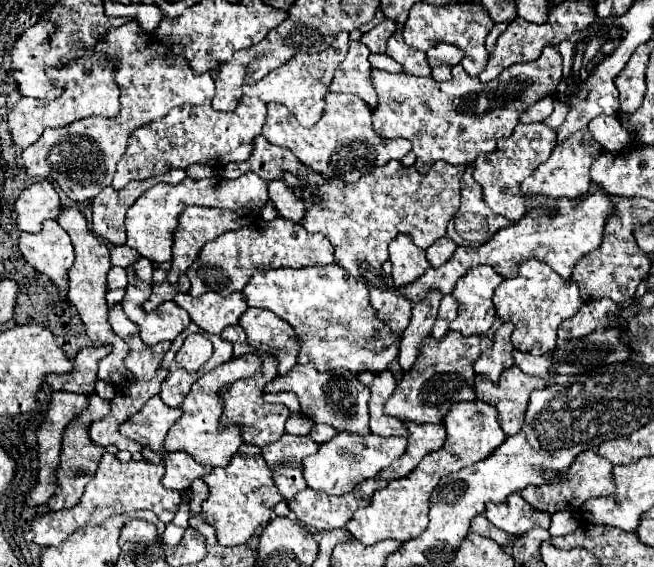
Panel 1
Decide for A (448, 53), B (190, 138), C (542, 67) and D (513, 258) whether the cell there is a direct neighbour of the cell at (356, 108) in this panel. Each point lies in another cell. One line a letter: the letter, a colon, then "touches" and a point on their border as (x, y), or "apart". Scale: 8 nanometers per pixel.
A: apart
B: touches (265, 118)
C: touches (388, 138)
D: apart

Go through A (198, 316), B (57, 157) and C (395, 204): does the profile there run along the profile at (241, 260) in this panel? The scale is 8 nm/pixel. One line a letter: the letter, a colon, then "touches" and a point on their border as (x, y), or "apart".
A: touches (216, 291)
B: apart
C: touches (323, 236)

